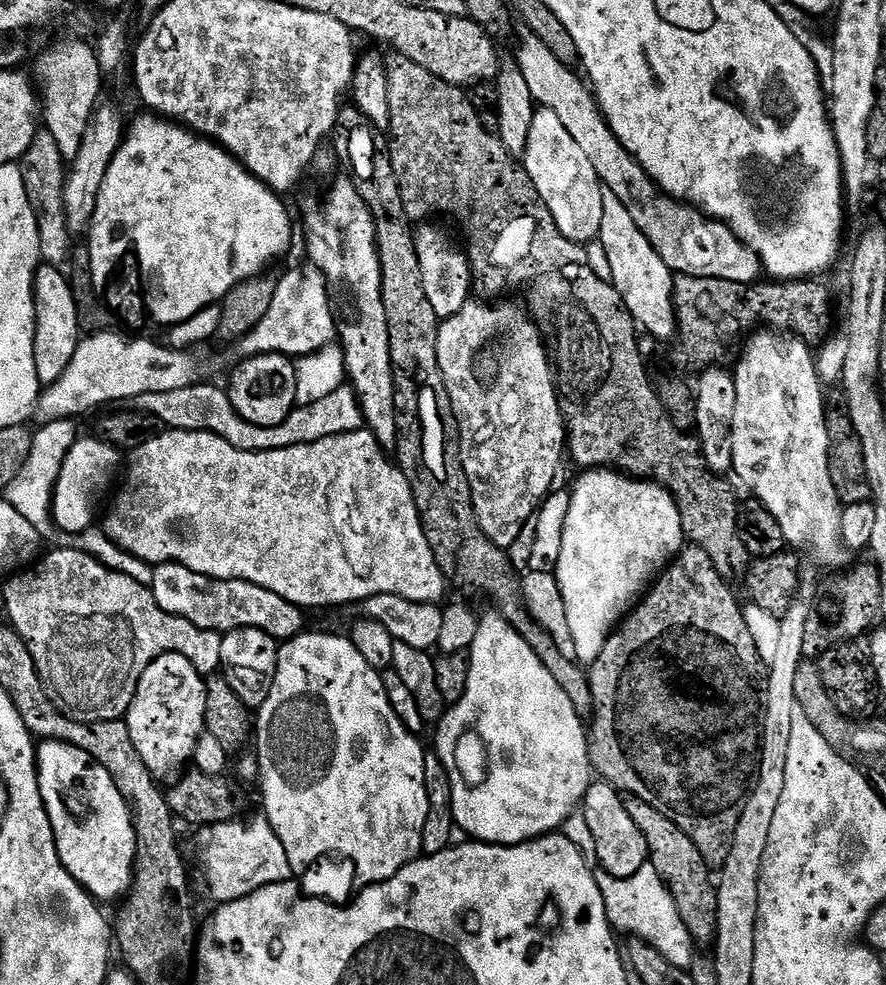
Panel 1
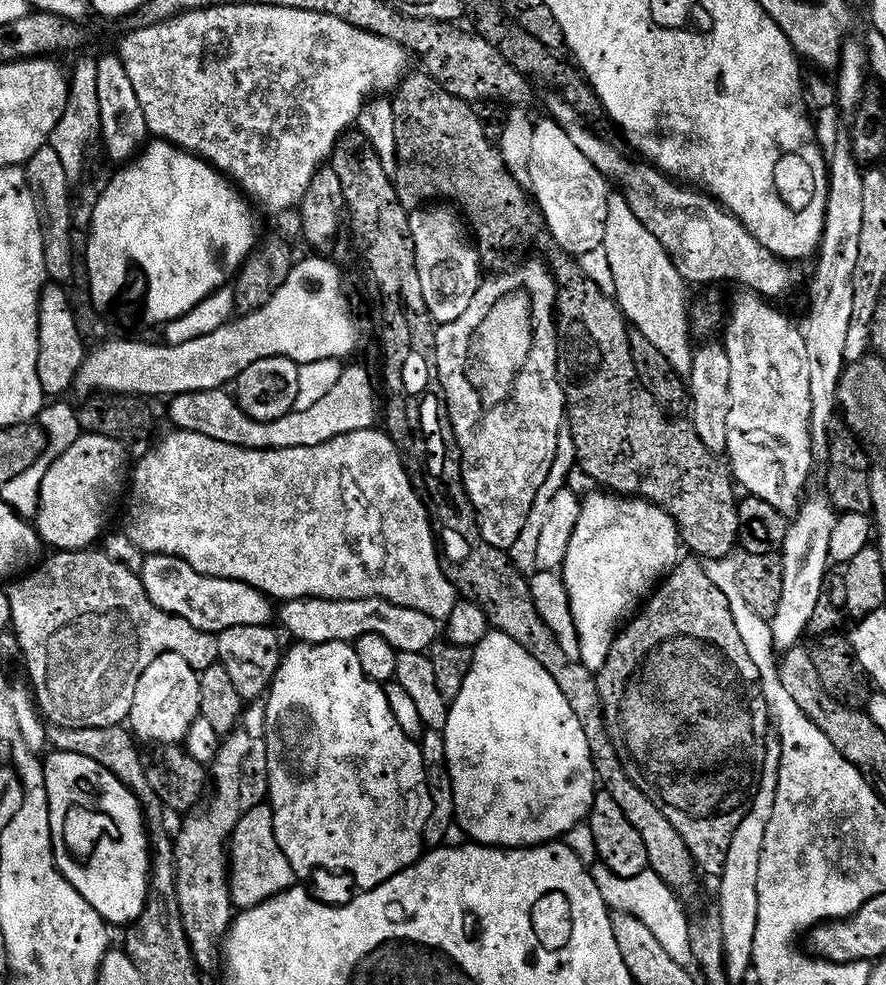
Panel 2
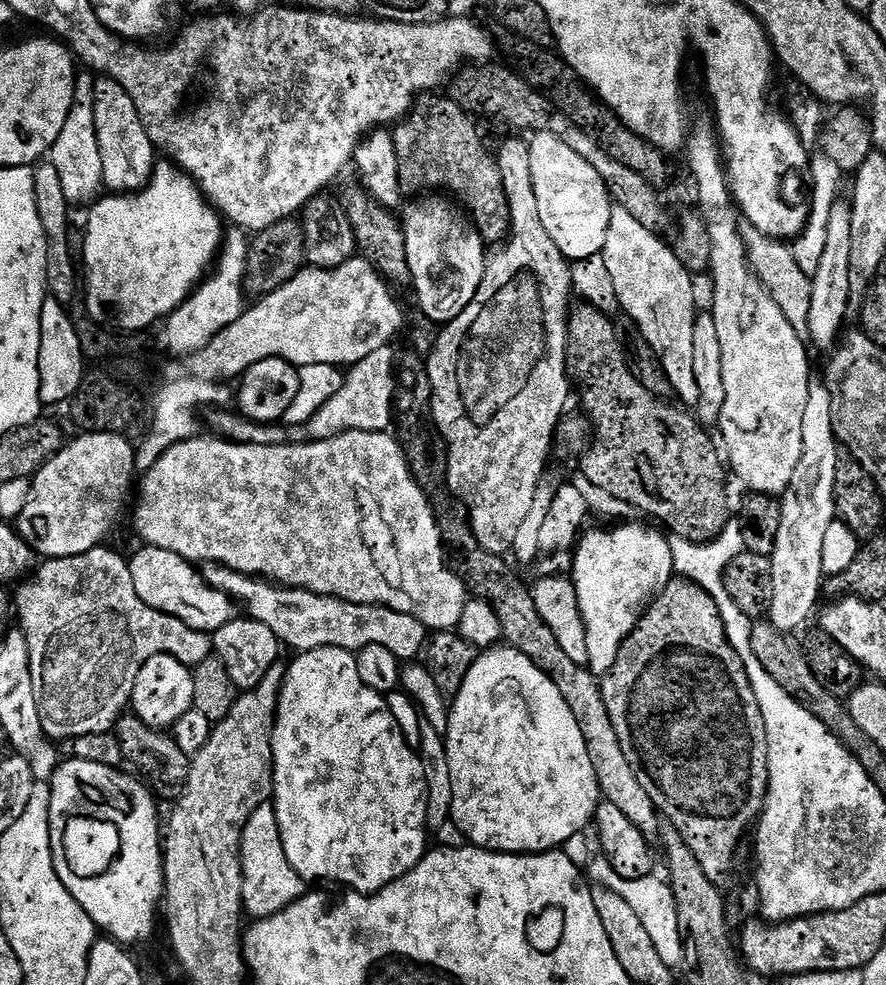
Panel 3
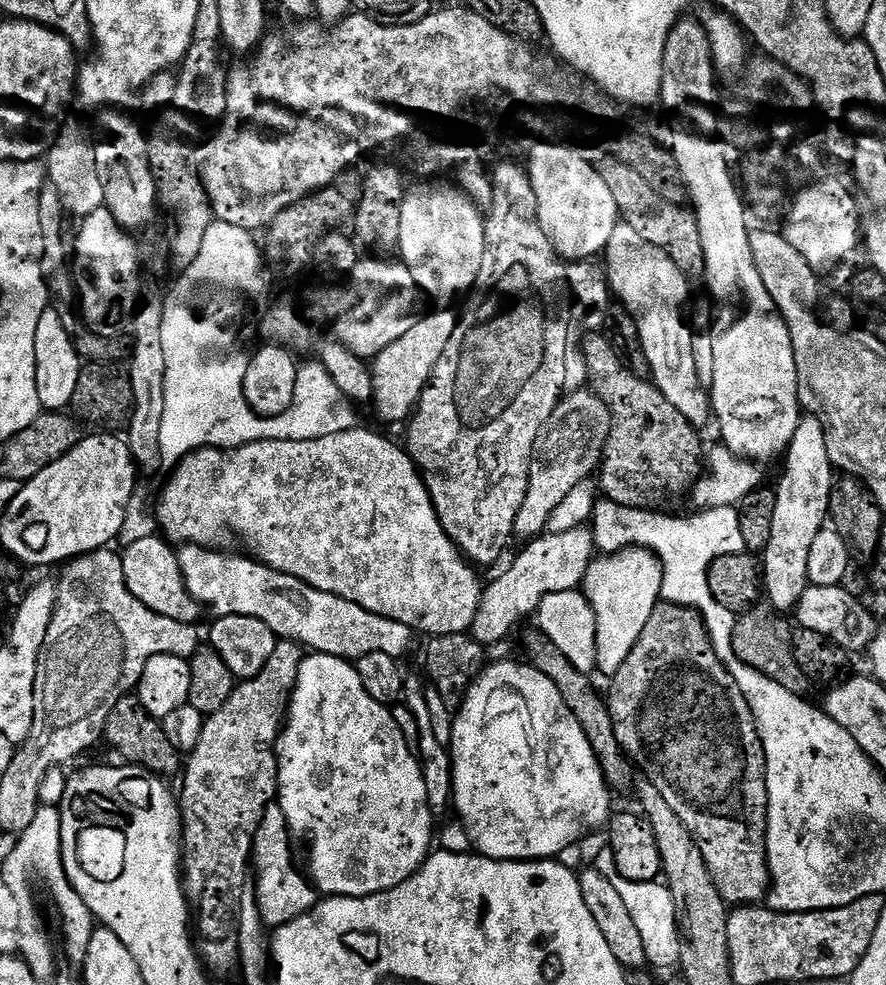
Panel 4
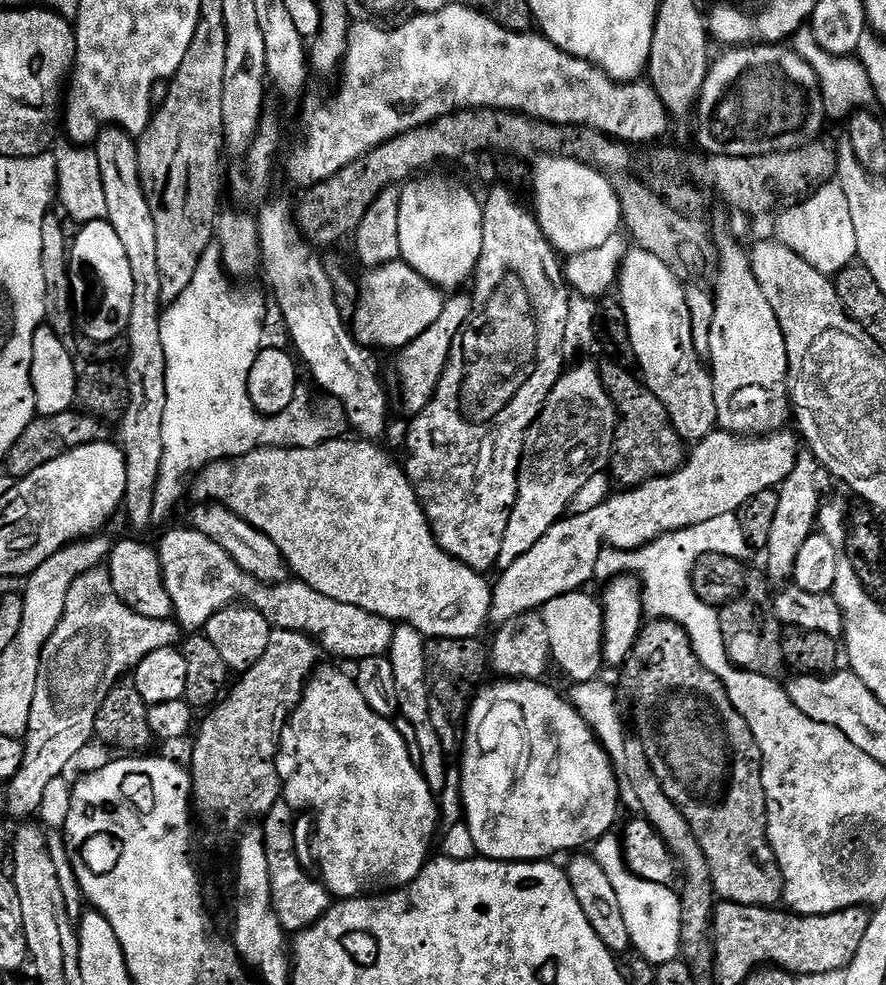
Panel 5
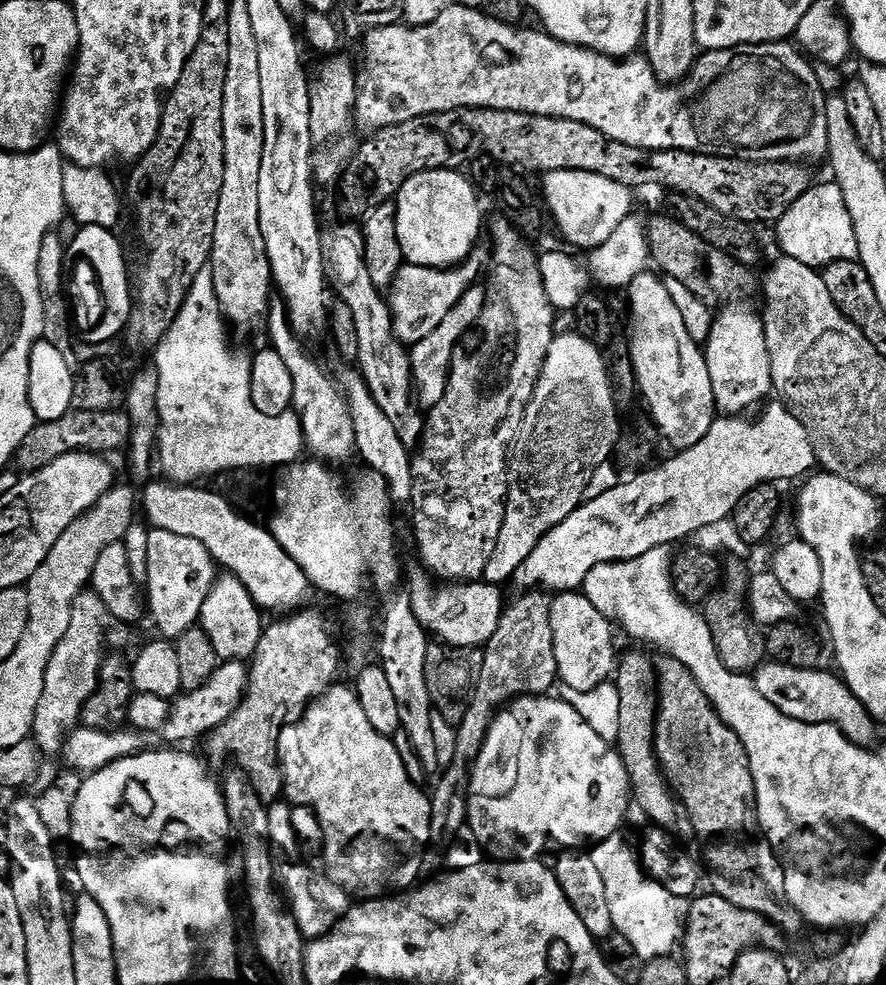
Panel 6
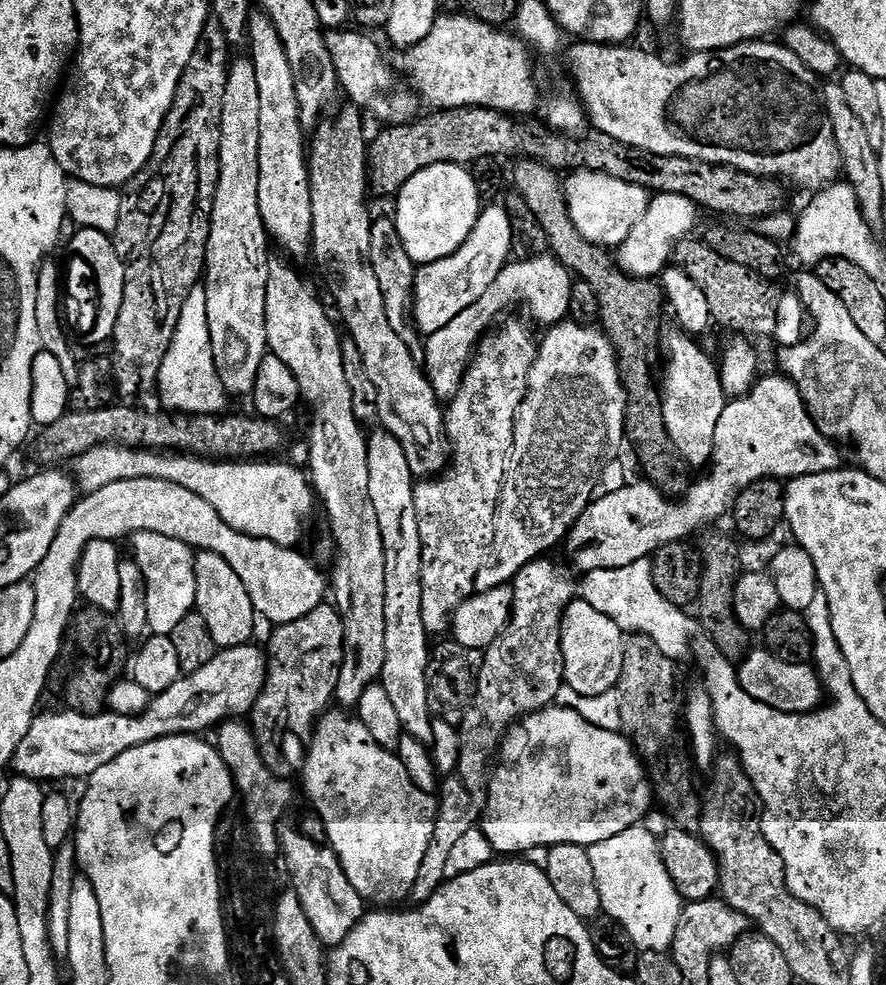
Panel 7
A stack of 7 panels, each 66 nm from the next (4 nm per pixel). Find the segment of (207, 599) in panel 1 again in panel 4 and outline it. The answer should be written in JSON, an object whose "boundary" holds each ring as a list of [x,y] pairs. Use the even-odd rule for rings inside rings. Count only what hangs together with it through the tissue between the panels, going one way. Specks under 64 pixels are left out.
{"boundary":[[[144,536],[122,552],[122,570],[126,576],[126,586],[130,586],[130,594],[150,606],[150,610],[183,624],[196,624],[200,612],[202,613],[201,605],[197,604],[195,598],[186,590],[180,559],[173,545],[167,539],[156,536]]]}

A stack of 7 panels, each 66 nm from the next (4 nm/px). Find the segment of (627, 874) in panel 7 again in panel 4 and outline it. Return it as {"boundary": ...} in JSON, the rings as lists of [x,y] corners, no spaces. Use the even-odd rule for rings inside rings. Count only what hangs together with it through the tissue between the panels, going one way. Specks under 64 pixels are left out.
{"boundary":[[[589,834],[580,843],[566,846],[566,850],[562,850],[558,857],[560,864],[573,870],[583,870],[589,867],[590,862],[594,861],[595,868],[610,882],[614,882],[618,894],[622,894],[622,902],[626,902],[626,906],[630,910],[630,918],[634,918],[634,926],[638,926],[638,934],[642,936],[642,946],[646,946],[648,964],[653,969],[675,969],[680,962],[680,927],[676,925],[674,898],[670,894],[670,890],[660,882],[647,884],[646,882],[634,882],[622,878],[622,874],[618,874],[618,870],[607,851],[600,852],[596,856],[600,844],[602,848],[601,837],[600,840],[598,837],[599,835]]]}

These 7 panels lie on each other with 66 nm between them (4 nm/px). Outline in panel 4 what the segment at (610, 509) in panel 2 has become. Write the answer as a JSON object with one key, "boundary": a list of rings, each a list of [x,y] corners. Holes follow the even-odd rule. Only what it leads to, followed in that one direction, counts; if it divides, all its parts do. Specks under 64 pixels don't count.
{"boundary":[[[631,547],[624,548],[613,556],[604,556],[601,560],[593,559],[584,572],[582,591],[587,596],[596,619],[596,672],[604,675],[604,678],[611,678],[618,666],[622,666],[622,662],[634,648],[634,642],[638,642],[642,630],[646,630],[646,622],[650,622],[656,605],[662,600],[664,567],[660,559],[647,547]]]}

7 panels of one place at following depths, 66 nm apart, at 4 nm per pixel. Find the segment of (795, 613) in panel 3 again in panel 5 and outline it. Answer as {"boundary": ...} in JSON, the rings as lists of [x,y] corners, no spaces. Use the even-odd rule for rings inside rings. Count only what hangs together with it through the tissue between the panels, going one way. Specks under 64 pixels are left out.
{"boundary":[[[801,454],[796,459],[794,470],[784,479],[778,491],[778,514],[774,514],[774,527],[770,529],[770,542],[766,549],[768,567],[766,573],[769,581],[787,581],[795,570],[795,559],[803,543],[814,533],[818,524],[818,513],[822,503],[820,497],[820,476],[822,469],[815,455]]]}

